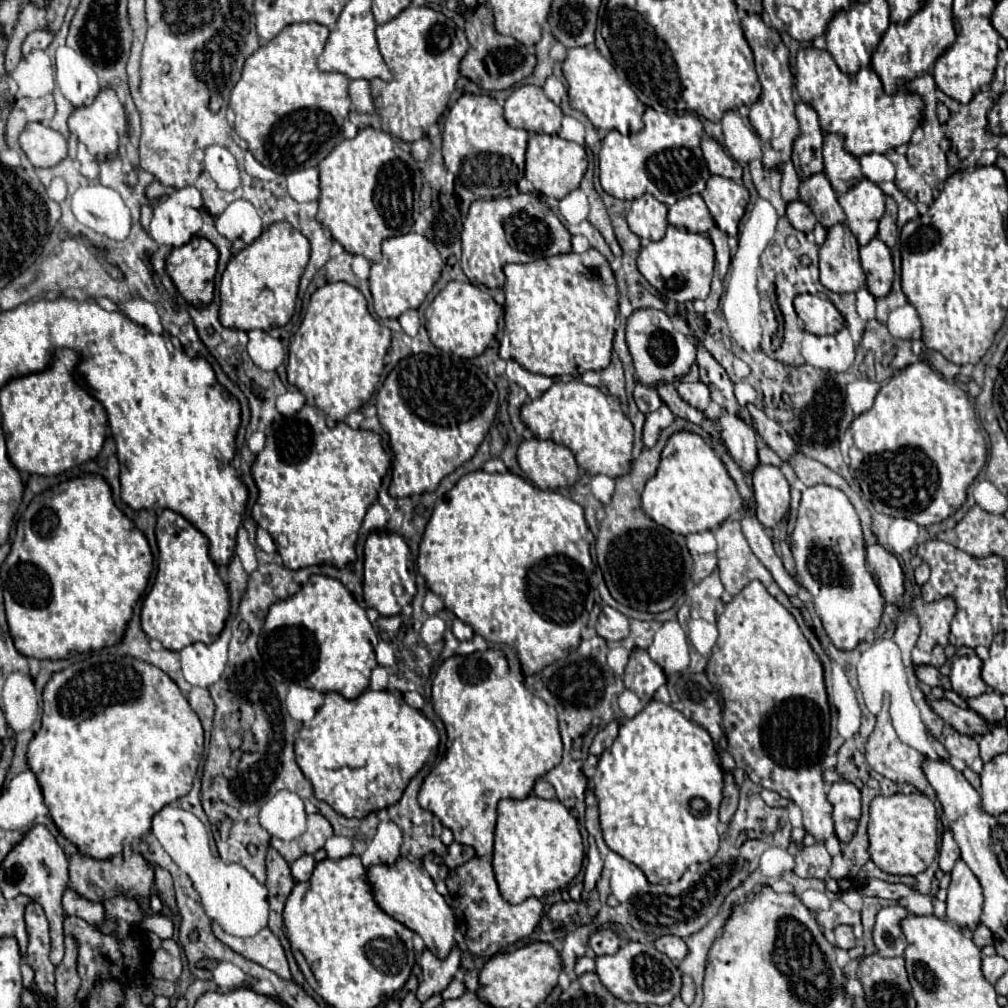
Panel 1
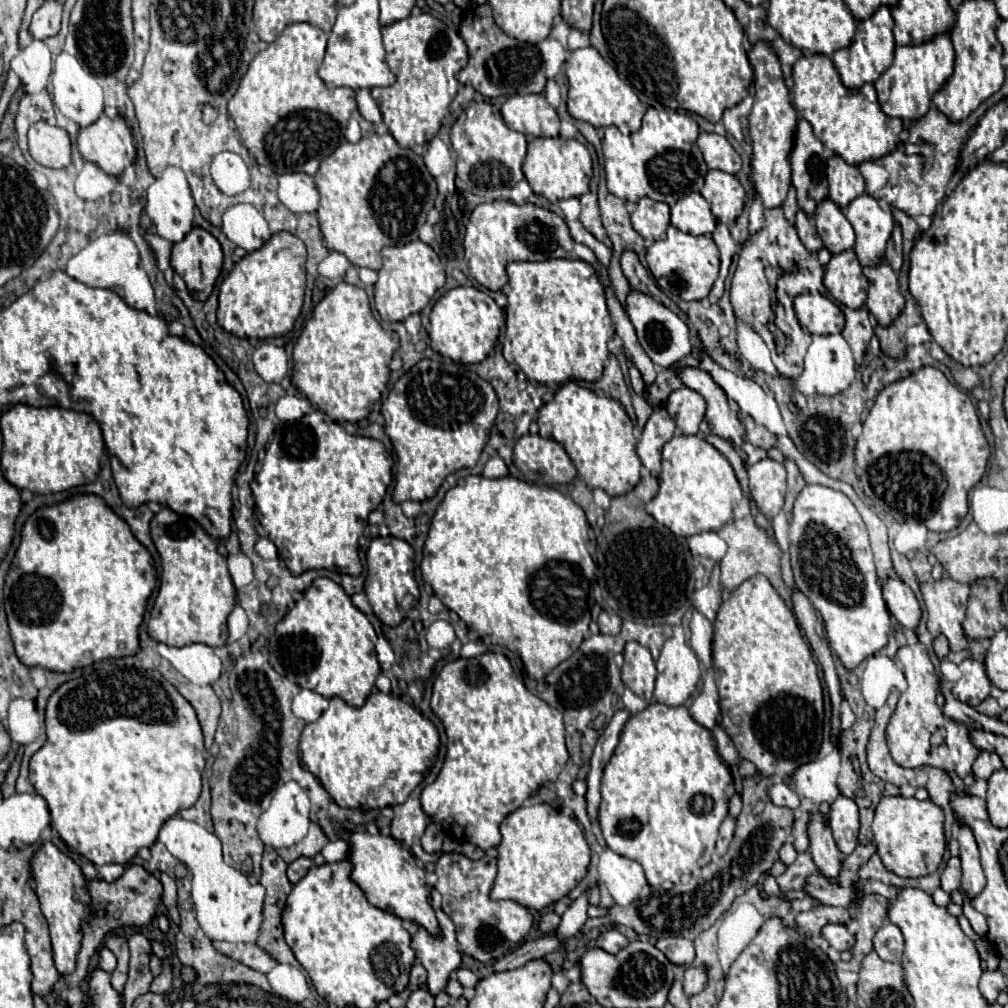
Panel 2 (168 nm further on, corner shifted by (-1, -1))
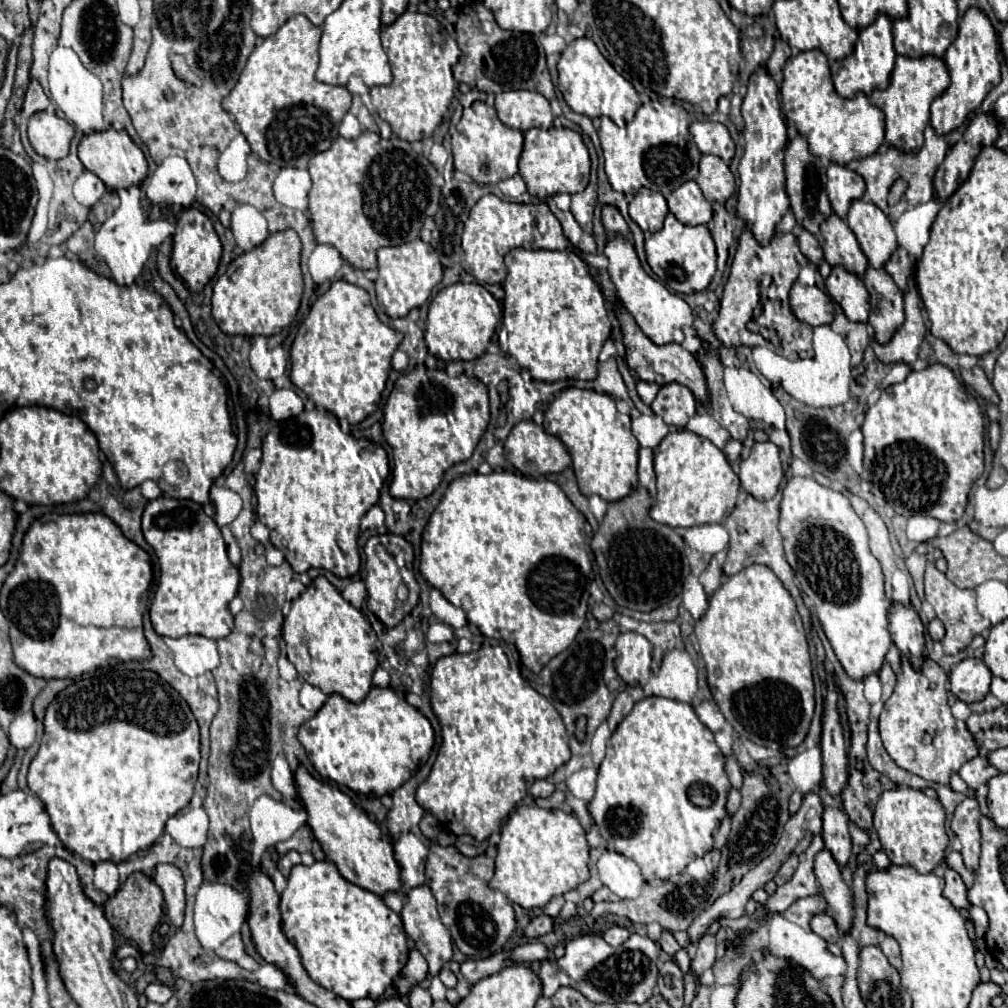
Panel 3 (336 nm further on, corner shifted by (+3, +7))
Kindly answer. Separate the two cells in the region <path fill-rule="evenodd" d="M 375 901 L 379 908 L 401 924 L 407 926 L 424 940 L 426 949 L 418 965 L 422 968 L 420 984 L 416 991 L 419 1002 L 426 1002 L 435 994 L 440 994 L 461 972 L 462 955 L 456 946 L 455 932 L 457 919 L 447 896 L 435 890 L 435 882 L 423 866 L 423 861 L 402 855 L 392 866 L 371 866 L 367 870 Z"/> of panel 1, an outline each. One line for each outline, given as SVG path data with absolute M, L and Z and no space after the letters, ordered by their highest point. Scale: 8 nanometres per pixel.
M402 855L392 866L371 866L367 870L375 901L379 908L401 924L407 926L424 940L426 949L445 960L451 950L456 948L455 932L457 919L447 896L435 890L435 882L423 866L423 861Z
M456 947L451 950L445 960L440 960L434 956L430 950L425 949L420 956L418 965L422 968L420 984L416 991L416 997L419 1002L426 1002L435 994L440 994L449 986L453 979L457 978L461 972L462 955L460 948Z

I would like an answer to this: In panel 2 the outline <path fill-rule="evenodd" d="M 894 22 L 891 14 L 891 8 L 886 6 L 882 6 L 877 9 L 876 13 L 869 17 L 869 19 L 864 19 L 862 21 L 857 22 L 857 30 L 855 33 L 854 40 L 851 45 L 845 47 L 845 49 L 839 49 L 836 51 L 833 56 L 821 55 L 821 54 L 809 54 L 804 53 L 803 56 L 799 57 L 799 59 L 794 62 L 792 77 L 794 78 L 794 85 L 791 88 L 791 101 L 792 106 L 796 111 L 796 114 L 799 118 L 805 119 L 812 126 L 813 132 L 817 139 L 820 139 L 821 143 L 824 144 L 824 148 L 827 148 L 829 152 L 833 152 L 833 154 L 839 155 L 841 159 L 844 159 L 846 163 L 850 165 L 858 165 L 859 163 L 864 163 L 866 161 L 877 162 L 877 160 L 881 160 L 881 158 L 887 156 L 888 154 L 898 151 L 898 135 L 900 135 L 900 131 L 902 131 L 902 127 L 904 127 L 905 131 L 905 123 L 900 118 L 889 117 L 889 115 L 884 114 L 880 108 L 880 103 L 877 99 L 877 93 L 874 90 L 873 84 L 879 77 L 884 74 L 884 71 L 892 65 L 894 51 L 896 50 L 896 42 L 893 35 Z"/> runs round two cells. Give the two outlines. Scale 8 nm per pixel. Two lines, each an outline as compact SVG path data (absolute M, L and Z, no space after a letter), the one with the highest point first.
M886 6L878 8L869 19L857 22L857 30L852 44L845 49L839 49L831 56L844 87L861 89L864 85L874 84L884 74L884 71L892 65L894 51L896 50L893 28L891 8Z
M804 53L794 62L792 77L792 106L799 118L810 123L815 137L829 152L839 155L850 165L858 165L866 161L877 162L898 151L898 135L902 127L905 131L905 123L882 112L873 84L861 89L844 87L831 56L821 54Z

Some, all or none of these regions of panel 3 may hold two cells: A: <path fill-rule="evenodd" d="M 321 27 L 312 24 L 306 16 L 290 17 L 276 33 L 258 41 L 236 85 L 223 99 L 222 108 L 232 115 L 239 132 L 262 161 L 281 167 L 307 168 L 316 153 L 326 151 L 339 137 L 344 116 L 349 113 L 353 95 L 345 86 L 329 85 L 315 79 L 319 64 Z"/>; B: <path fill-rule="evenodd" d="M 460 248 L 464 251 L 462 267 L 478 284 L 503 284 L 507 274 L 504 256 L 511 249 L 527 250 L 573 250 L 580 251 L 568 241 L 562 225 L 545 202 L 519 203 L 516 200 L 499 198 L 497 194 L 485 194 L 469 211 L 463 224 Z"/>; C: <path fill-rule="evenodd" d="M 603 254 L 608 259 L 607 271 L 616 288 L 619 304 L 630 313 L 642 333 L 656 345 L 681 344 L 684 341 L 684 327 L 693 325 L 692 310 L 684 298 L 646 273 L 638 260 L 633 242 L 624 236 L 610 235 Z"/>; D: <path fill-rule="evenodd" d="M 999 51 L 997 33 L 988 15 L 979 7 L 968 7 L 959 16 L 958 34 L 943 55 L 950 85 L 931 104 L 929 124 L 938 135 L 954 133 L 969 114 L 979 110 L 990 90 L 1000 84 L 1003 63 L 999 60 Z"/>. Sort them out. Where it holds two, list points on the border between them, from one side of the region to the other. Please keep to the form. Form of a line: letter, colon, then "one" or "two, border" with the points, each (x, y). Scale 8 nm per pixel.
A: one
B: one
C: one
D: one

